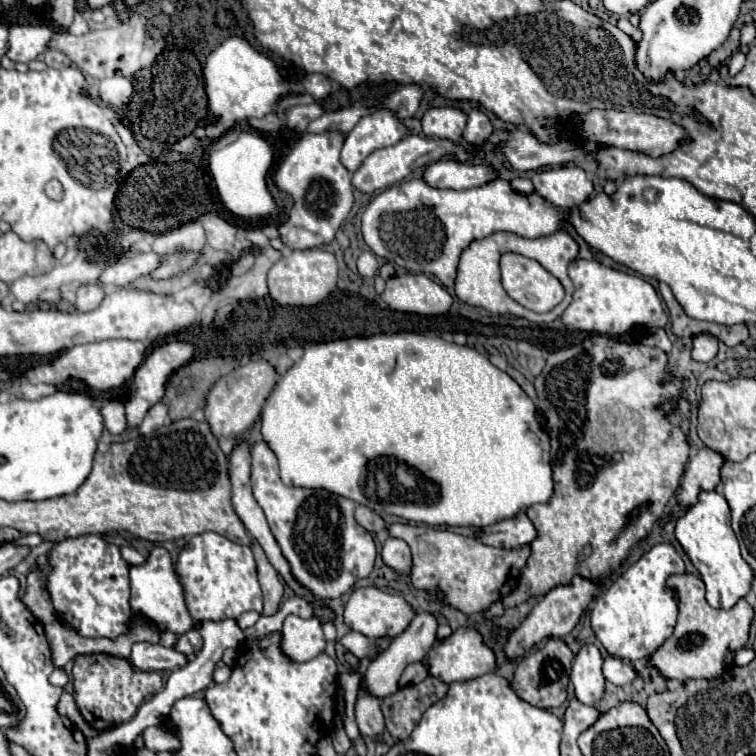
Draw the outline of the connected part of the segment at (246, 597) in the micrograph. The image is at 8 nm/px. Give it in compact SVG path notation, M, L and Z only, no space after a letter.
M215 532L197 534L179 554L175 570L185 592L187 610L199 622L219 620L225 616L239 618L247 610L263 610L263 594L257 582L255 560L251 548L245 544L235 544Z

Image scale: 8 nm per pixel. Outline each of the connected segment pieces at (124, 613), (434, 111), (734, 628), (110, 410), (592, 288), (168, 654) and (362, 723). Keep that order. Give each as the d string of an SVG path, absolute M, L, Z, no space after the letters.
M91 534L69 538L53 546L49 562L53 570L47 576L47 590L57 618L63 624L69 624L83 638L115 640L129 632L129 620L133 614L129 606L129 564L123 560L115 544Z
M453 106L429 108L421 118L425 136L449 138L449 140L461 140L465 122L467 122L467 114Z
M677 574L677 576L671 576L667 580L667 588L675 590L677 594L677 600L679 600L679 620L677 620L677 626L675 626L675 632L673 636L669 636L659 648L657 652L649 658L649 664L651 668L657 668L659 674L667 680L689 680L689 678L715 678L715 676L721 676L727 666L729 666L729 656L733 656L735 650L743 648L745 642L747 642L747 634L749 634L749 626L751 626L751 620L753 620L753 608L743 600L739 600L739 604L735 604L731 610L715 610L707 604L705 600L705 584L701 578L693 576L693 574Z
M107 402L101 406L101 414L105 418L105 428L117 436L125 430L125 408L121 402Z
M577 258L569 264L569 278L575 284L573 302L561 314L561 322L569 328L619 336L633 326L653 326L653 328L667 326L667 316L663 312L663 306L655 288L639 276L617 272L595 260Z
M137 642L133 644L133 652L127 658L127 662L139 670L173 670L177 666L185 666L187 658L173 648Z
M359 690L357 694L357 706L355 706L355 718L359 724L359 732L371 738L377 738L385 732L385 720L379 708L379 700Z

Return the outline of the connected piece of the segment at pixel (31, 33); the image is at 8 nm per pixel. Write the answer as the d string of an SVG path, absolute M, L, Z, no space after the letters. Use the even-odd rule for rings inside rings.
M11 26L9 28L9 46L7 56L13 62L31 62L35 60L49 42L49 36L53 34L47 26Z

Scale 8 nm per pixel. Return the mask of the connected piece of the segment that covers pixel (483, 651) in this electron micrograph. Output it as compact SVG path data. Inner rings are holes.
M459 628L457 632L453 632L447 640L437 640L433 648L429 650L429 654L425 656L425 662L429 664L429 674L437 676L439 680L445 680L447 684L471 680L473 676L495 672L495 666L497 666L497 658L493 650L489 650L483 644L481 634L475 630L465 630L465 628Z

